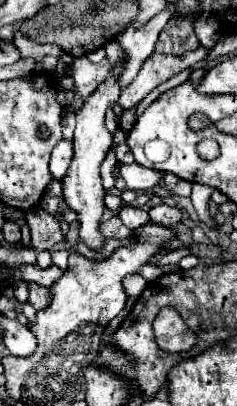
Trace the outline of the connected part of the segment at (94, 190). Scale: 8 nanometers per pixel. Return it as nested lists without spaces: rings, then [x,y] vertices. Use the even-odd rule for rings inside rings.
[[[119,64],[111,72],[111,76],[97,88],[97,92],[93,92],[93,96],[89,96],[85,100],[83,108],[77,110],[77,128],[75,128],[75,138],[73,138],[75,156],[73,156],[71,168],[67,170],[67,174],[63,178],[65,202],[69,204],[71,210],[79,212],[79,224],[81,224],[79,236],[81,236],[81,242],[85,242],[93,250],[103,246],[103,236],[99,232],[99,224],[101,224],[101,216],[103,216],[103,210],[105,210],[105,204],[103,204],[105,190],[103,190],[103,184],[101,184],[99,166],[101,166],[101,162],[105,160],[107,152],[113,146],[113,134],[105,128],[105,112],[107,112],[109,104],[119,98],[121,88],[117,84],[117,76],[121,72],[123,72],[123,64]]]

